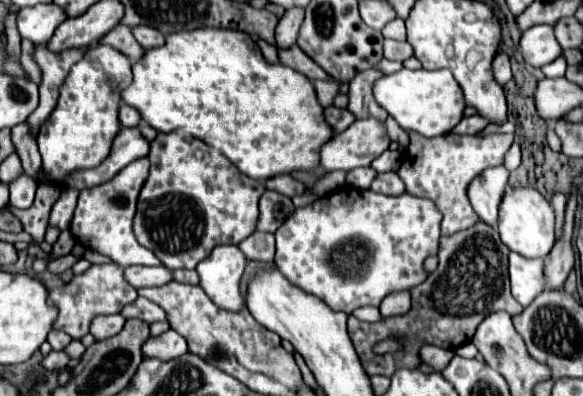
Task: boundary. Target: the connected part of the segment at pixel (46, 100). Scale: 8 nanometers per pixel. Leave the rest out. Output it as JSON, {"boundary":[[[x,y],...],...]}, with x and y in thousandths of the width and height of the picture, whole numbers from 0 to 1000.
{"boundary":[[[75,111],[58,116],[58,157],[69,167],[72,202],[69,202],[69,268],[62,283],[48,298],[51,308],[51,338],[65,348],[69,323],[89,288],[99,258],[99,227],[110,207],[110,197],[120,182],[120,167],[134,157],[151,121],[117,121],[106,131],[89,131]]]}

